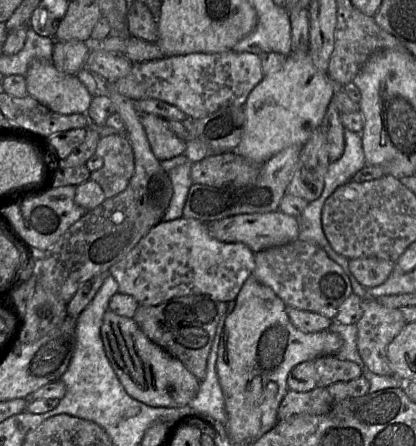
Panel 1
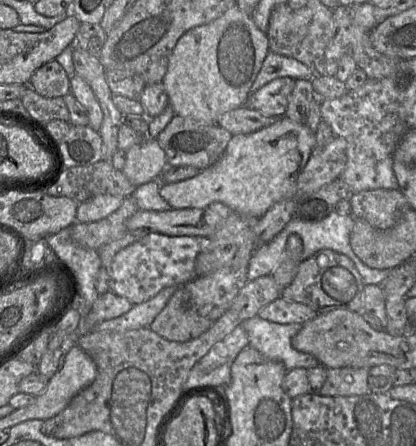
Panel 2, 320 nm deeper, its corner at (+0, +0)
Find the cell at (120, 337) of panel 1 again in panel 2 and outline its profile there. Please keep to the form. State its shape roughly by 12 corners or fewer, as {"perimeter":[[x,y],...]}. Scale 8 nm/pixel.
{"perimeter":[[210,208],[138,210],[125,235],[98,251],[96,290],[110,291],[123,248],[150,233],[211,237],[220,216]]}

